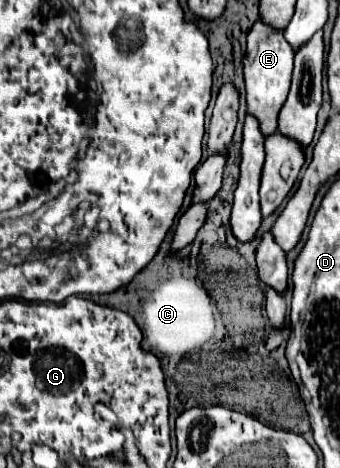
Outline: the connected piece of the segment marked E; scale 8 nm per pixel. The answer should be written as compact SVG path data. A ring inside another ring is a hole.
M256 22L248 34L248 50L244 56L244 84L246 84L246 104L248 114L258 120L264 136L274 134L278 128L278 112L288 96L292 78L292 46L284 40L282 32L274 32L270 26Z

